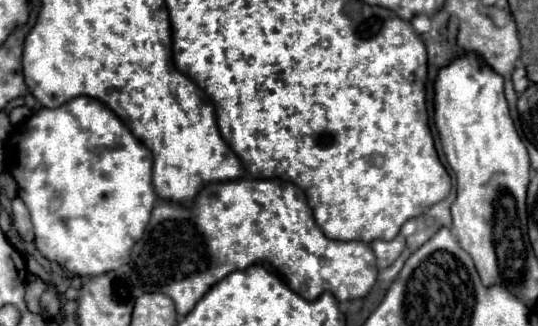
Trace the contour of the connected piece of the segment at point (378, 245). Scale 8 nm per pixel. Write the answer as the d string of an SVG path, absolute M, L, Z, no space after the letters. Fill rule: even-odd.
M397 235L391 241L373 241L371 243L375 255L377 255L377 265L379 269L385 269L389 265L395 263L395 259L401 255L401 251L405 249L405 237Z

